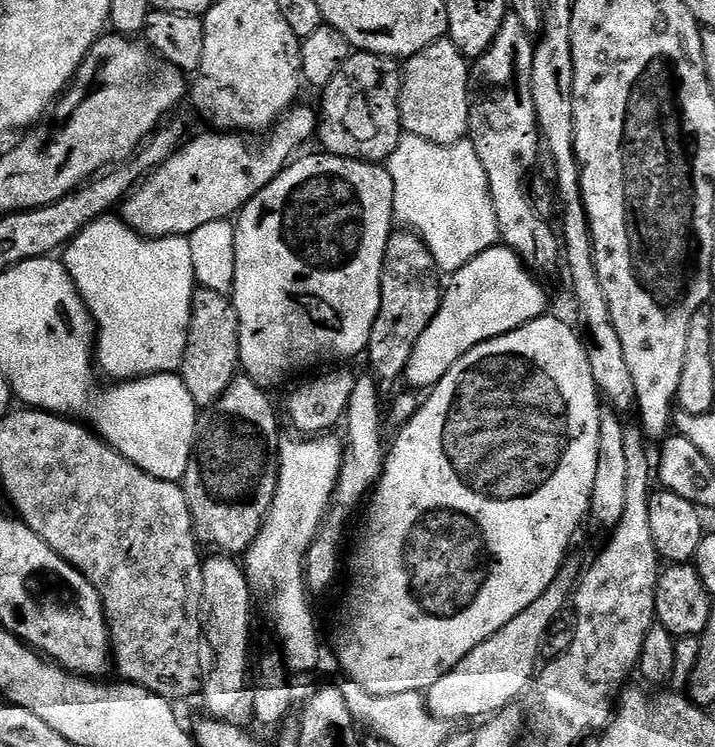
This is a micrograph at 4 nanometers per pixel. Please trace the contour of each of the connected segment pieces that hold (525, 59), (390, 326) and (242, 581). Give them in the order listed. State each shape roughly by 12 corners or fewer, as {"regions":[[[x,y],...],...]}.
{"regions":[[[511,14],[468,74],[468,135],[499,243],[528,271],[562,241],[524,179],[542,152],[533,33]],[[411,230],[388,240],[371,375],[392,384],[438,314],[442,279]],[[233,557],[203,561],[200,699],[227,720],[246,688],[254,594]]]}

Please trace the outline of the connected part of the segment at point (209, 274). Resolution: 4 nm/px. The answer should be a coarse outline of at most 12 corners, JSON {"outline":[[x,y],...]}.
{"outline":[[87,224],[62,263],[109,381],[179,373],[198,284],[231,293],[235,225]]}

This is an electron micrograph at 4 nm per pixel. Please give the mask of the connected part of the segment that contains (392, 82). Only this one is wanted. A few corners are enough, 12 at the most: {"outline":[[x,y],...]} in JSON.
{"outline":[[353,51],[318,103],[329,156],[384,162],[400,126],[399,59]]}

